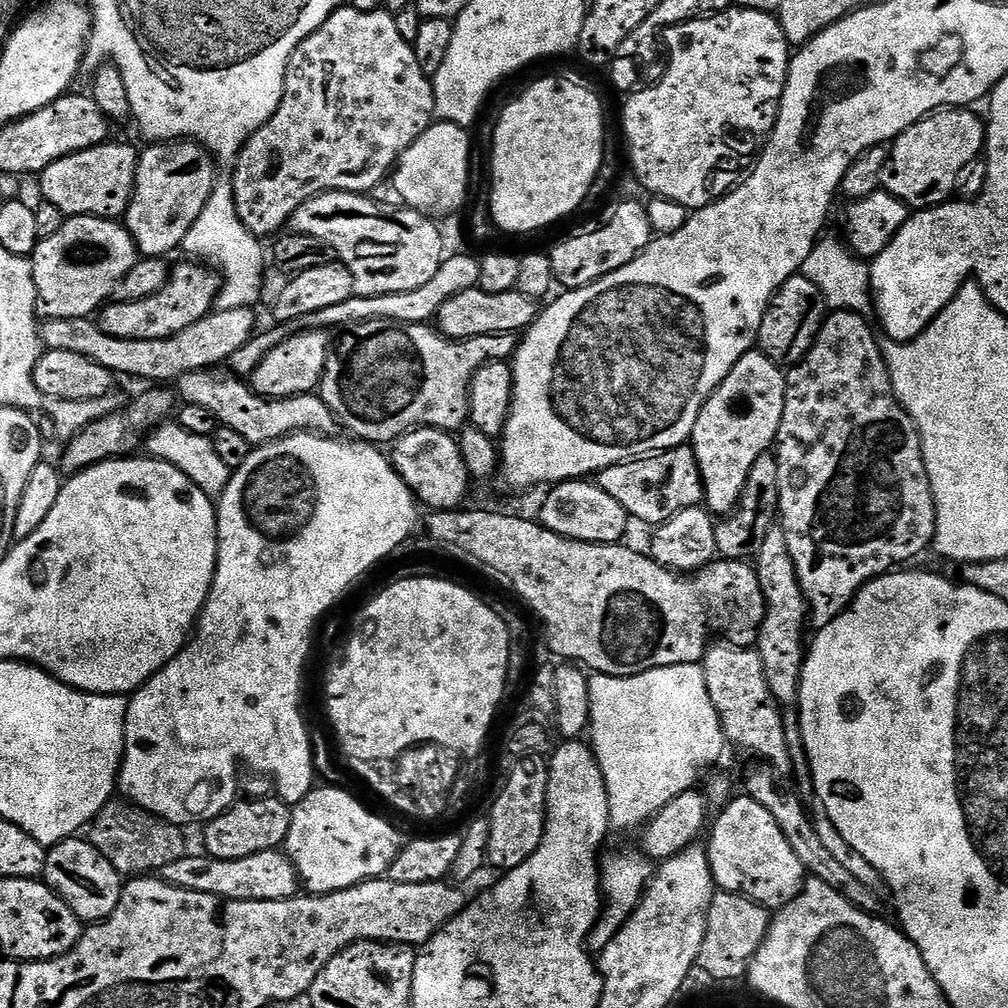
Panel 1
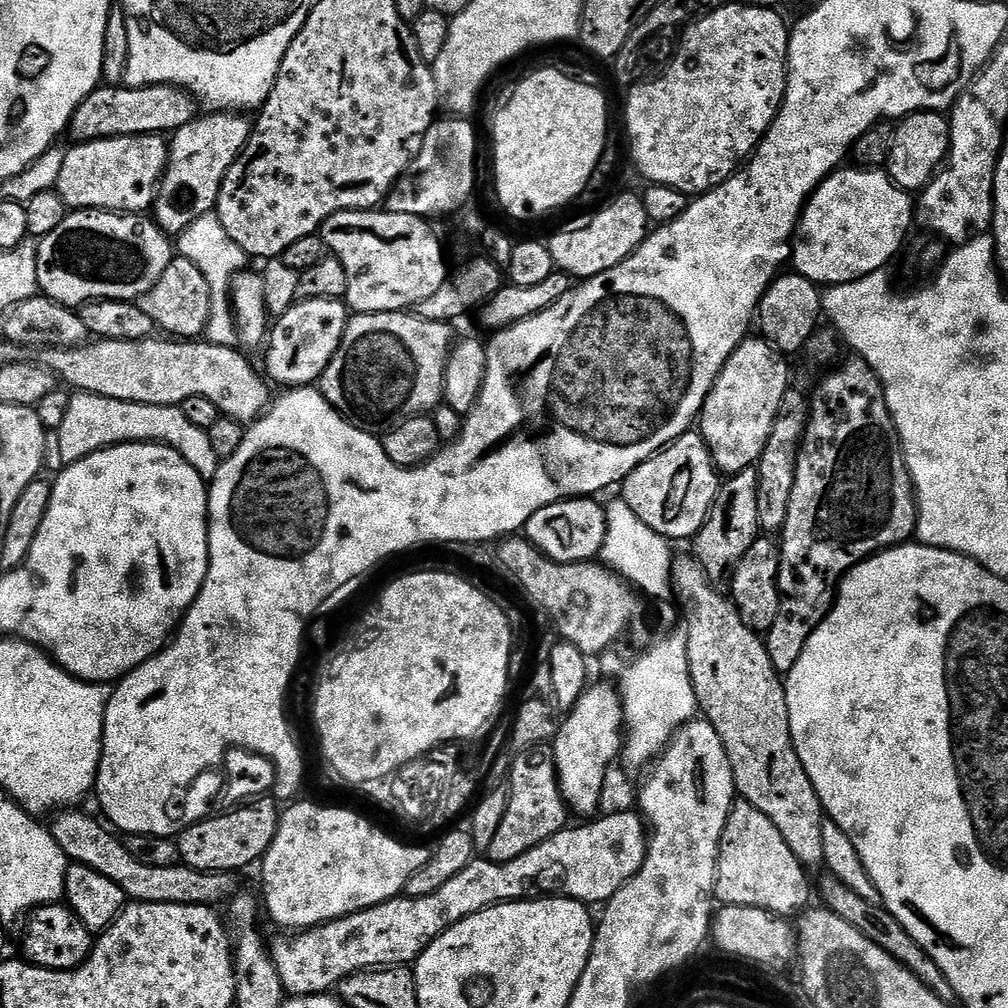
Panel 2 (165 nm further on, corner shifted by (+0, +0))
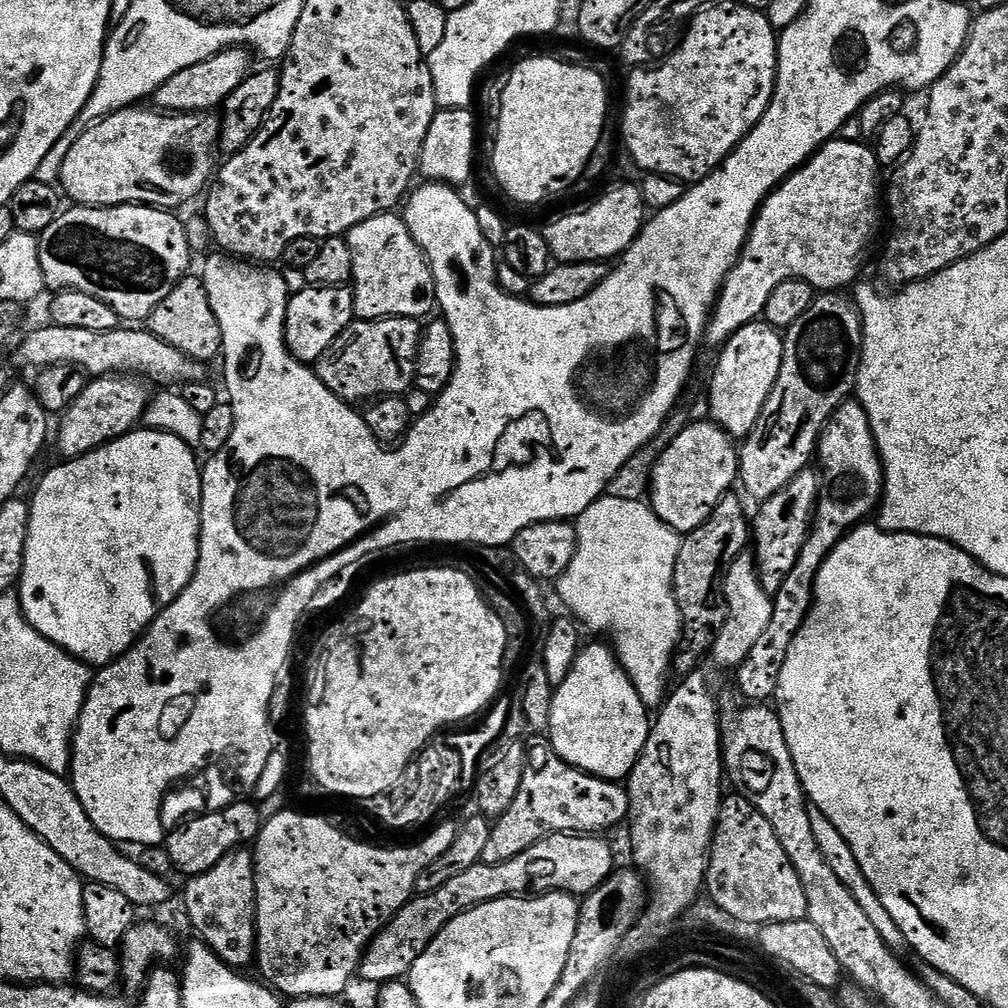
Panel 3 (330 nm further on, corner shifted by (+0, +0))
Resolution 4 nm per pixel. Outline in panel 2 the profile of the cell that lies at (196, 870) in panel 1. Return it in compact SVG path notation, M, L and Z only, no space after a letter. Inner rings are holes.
M60 810L51 817L50 831L69 861L84 864L90 870L118 882L129 901L162 902L163 904L219 905L233 895L233 877L227 872L199 872L178 863L174 866L150 866L128 852L119 835L113 834L99 819L80 810Z

